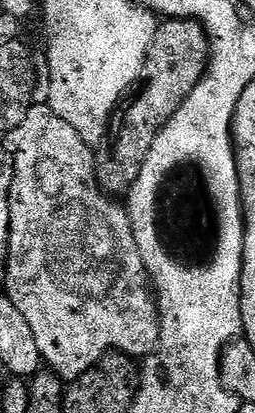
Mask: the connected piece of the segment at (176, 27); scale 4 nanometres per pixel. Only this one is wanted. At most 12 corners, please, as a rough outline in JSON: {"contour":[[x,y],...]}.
{"contour":[[165,19],[95,151],[97,184],[133,190],[155,137],[209,67],[197,19]]}

